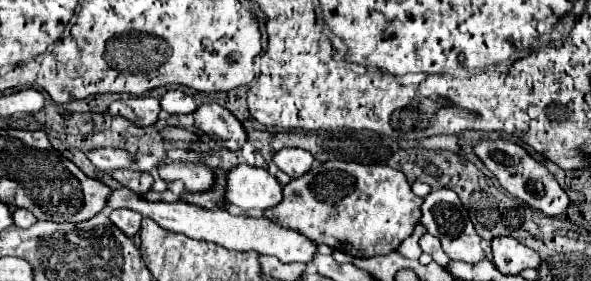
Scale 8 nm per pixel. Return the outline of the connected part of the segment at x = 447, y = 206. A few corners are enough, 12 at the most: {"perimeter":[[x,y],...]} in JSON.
{"perimeter":[[432,190],[422,226],[450,260],[484,260],[458,194]]}

